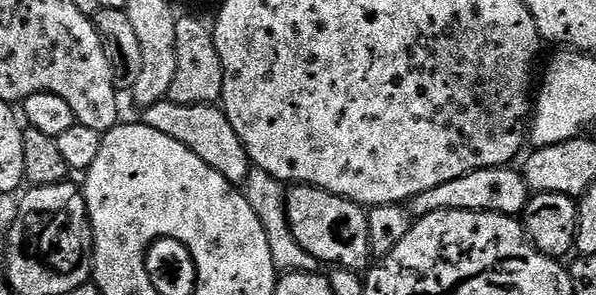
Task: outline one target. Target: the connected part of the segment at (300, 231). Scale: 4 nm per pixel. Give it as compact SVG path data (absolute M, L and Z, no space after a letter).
M296 184L288 187L285 207L287 208L287 220L291 224L291 232L295 232L295 240L299 240L299 248L311 252L311 256L315 256L318 264L325 265L326 262L326 267L329 268L358 272L370 269L373 249L371 248L371 236L368 232L369 215L366 207L360 206L358 202L335 196L326 190L320 190L318 186L299 186Z

